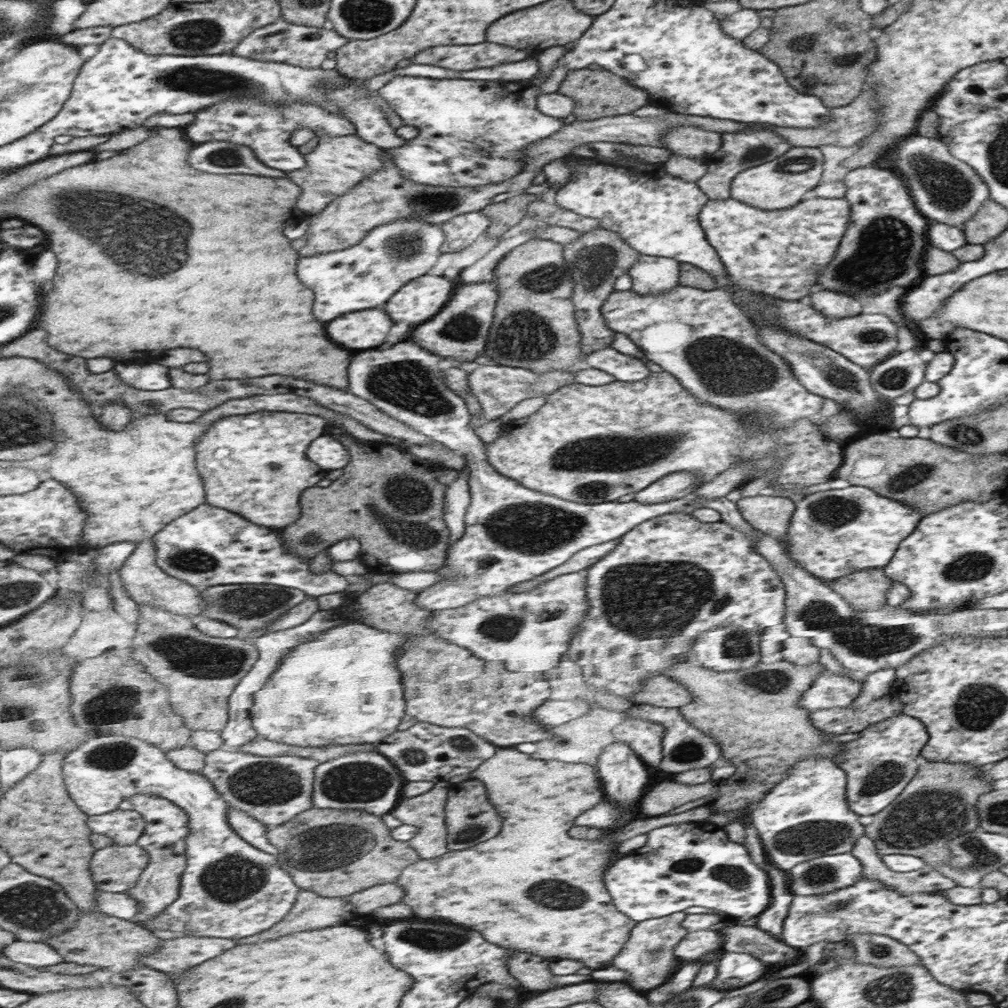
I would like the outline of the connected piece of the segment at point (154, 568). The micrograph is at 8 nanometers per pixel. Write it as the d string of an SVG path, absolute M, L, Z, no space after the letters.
M154 538L138 544L134 553L125 561L125 564L119 570L124 590L129 592L129 596L137 604L156 606L157 608L171 610L177 614L183 614L197 620L200 612L206 608L206 604L202 599L202 590L184 580L176 579L170 574L167 574L157 564L157 555L158 550Z

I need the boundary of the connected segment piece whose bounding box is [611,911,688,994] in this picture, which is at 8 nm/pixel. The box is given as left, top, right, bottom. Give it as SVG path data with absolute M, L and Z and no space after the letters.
M681 911L659 918L647 918L635 923L635 926L629 931L623 949L612 958L611 962L613 968L629 974L623 982L636 992L645 994L670 978L678 961L674 955L674 948L688 933L688 930L682 927L682 920L685 917L686 914Z

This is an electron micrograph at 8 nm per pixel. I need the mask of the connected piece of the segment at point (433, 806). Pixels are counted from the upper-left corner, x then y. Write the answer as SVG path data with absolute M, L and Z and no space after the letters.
M439 781L424 794L417 797L401 798L390 810L389 814L400 820L402 824L416 826L417 832L410 838L409 846L417 851L420 859L433 859L442 857L449 850L446 845L446 826L444 825L444 806L447 804L448 788L451 784L448 781Z

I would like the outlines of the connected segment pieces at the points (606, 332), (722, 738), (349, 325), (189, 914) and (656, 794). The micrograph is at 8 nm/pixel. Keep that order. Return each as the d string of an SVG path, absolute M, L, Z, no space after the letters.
M601 228L582 232L582 236L575 239L571 244L565 244L565 263L573 269L573 279L577 287L571 296L571 301L577 310L577 325L581 333L582 356L609 347L613 340L611 330L603 318L600 309L603 301L613 292L613 284L621 274L628 274L631 264L641 258L635 248L629 247L625 240L616 232Z
M684 653L672 664L663 675L681 683L691 694L692 701L678 709L689 724L705 735L713 736L721 746L721 757L730 760L735 772L724 782L731 782L731 786L751 788L751 802L759 803L785 777L793 763L807 759L807 757L821 757L833 760L833 755L839 751L839 742L827 744L827 732L817 730L812 726L810 712L798 705L801 695L812 685L815 678L822 673L825 666L818 661L810 665L796 665L786 660L762 659L751 668L730 670L729 672L715 672L691 661L691 654Z
M361 310L361 314L345 314L329 324L329 334L335 342L351 350L367 350L383 344L393 322L385 310Z
M98 732L96 737L89 739L83 746L79 746L77 750L74 750L71 754L67 754L66 757L63 758L63 780L65 780L65 788L67 788L67 792L69 792L69 796L71 796L71 800L75 801L75 804L88 816L107 814L108 812L117 810L120 808L121 803L128 799L133 799L135 795L141 794L167 798L169 801L177 803L177 806L184 808L189 813L190 833L186 849L187 866L185 867L186 870L182 877L180 897L167 910L156 918L153 918L153 921L143 922L143 926L151 929L161 940L169 940L177 937L215 937L237 939L240 942L243 939L252 938L256 934L264 933L265 930L272 929L273 926L283 921L296 905L296 900L300 896L301 888L297 886L297 883L293 880L292 874L279 863L278 858L249 844L233 830L231 819L228 818L228 810L231 807L230 803L220 794L218 788L213 786L213 782L202 772L194 773L190 770L177 768L173 762L169 762L168 754L156 744L153 745L139 738L131 738L128 735L115 736L114 734L101 734L101 732Z
M659 782L655 784L641 800L641 812L647 816L659 816L665 814L681 804L687 804L691 800L703 798L711 792L715 792L713 782L705 782L701 786L683 786L677 782Z

